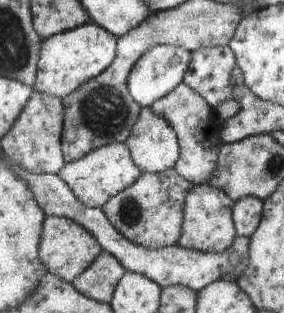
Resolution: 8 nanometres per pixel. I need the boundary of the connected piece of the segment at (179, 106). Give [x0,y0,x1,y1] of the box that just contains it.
[150,82,222,186]

